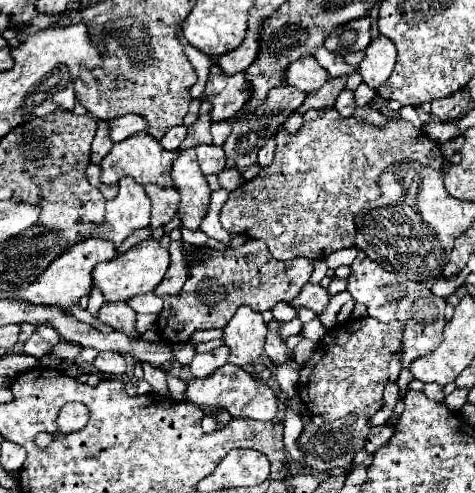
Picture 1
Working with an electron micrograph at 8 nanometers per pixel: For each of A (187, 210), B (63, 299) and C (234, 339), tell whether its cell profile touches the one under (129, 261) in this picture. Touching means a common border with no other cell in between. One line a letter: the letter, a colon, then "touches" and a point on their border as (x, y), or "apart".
A: apart
B: touches (96, 265)
C: apart

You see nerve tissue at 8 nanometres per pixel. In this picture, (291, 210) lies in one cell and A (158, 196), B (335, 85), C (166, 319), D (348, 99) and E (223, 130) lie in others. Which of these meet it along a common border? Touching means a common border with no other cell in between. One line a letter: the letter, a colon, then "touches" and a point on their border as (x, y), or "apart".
A: apart
B: touches (318, 108)
C: touches (276, 257)
D: touches (341, 114)
E: apart

